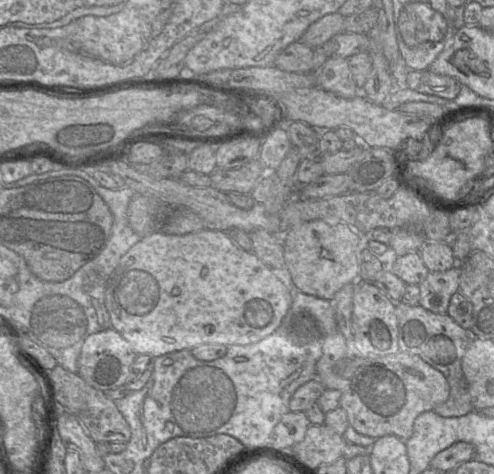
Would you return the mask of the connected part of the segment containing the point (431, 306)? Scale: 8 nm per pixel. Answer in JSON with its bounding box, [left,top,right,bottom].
[419,264,459,314]

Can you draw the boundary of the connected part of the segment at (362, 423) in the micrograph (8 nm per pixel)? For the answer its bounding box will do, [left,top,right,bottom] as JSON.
[316,330,450,441]

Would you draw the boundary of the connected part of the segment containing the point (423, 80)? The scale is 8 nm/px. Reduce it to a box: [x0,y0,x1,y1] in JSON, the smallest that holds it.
[405,68,462,100]

